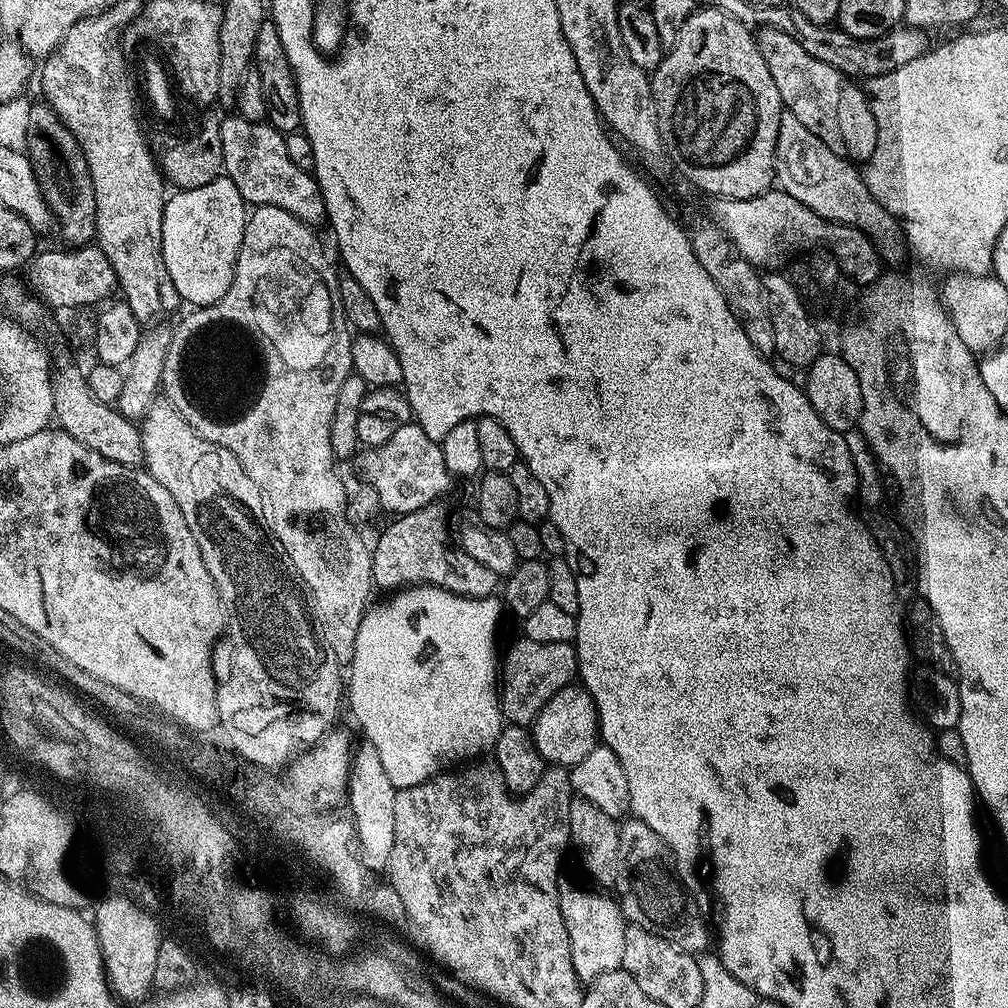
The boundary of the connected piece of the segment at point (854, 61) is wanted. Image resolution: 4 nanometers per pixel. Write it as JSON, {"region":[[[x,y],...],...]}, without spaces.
{"region":[[[794,6],[756,8],[752,11],[752,16],[754,25],[760,28],[782,30],[782,34],[790,34],[790,38],[794,38],[794,42],[798,42],[798,46],[802,46],[806,54],[834,66],[834,70],[838,70],[844,78],[885,76],[896,68],[925,59],[930,51],[930,45],[928,45],[930,36],[923,28],[897,26],[884,36],[876,36],[873,40],[856,40],[835,27],[810,22],[810,18],[806,18],[806,14],[802,14]]]}

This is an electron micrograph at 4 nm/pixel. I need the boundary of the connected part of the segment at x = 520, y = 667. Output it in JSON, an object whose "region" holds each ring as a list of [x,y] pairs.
{"region":[[[519,638],[502,656],[502,675],[498,680],[500,714],[508,724],[531,725],[532,721],[566,685],[578,676],[578,661],[575,647],[569,642],[534,642]]]}

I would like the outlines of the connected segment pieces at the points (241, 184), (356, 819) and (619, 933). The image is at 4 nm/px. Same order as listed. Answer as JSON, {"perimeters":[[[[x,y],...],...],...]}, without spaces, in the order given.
{"perimeters":[[[[233,114],[220,120],[220,137],[224,155],[224,172],[232,179],[234,186],[238,186],[238,194],[242,194],[242,198],[249,205],[278,206],[294,214],[309,226],[316,226],[319,220],[325,219],[324,199],[319,186],[316,185],[316,177],[294,166],[294,162],[290,162],[290,154],[286,154],[285,133],[279,132],[267,122],[248,120],[245,116]]],[[[361,743],[361,748],[355,749],[351,757],[351,768],[348,771],[348,805],[351,808],[352,820],[356,824],[356,837],[359,840],[359,849],[362,853],[363,863],[369,869],[383,869],[388,863],[388,855],[394,842],[394,798],[397,789],[392,787],[386,770],[382,770],[382,758],[378,758],[378,750],[370,743]]],[[[567,878],[560,880],[558,894],[576,977],[582,982],[591,982],[602,974],[617,971],[622,965],[622,946],[626,946],[626,921],[619,903],[611,895],[599,896]]]]}

